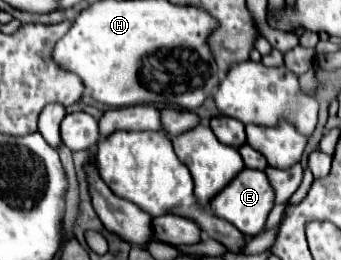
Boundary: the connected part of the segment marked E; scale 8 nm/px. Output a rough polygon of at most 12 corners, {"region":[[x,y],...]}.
{"region":[[244,169],[212,213],[244,235],[262,233],[274,207],[264,171]]}

